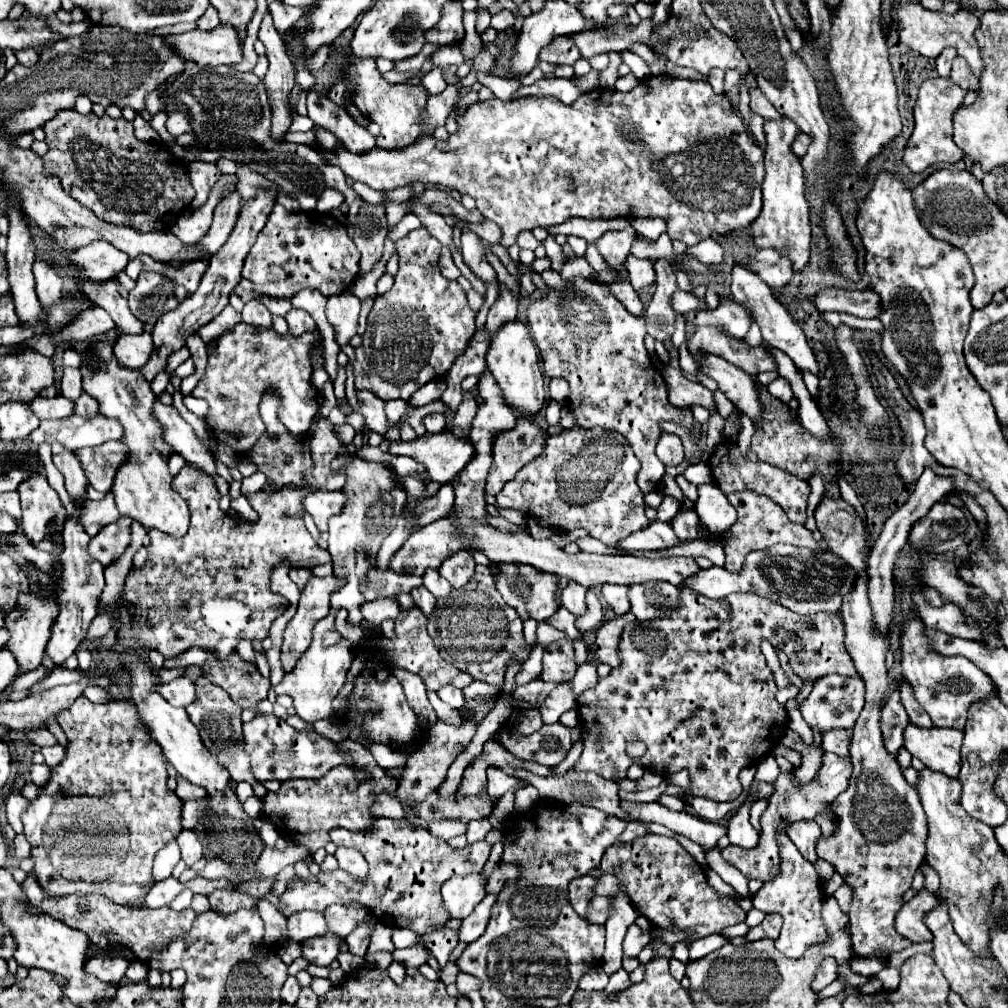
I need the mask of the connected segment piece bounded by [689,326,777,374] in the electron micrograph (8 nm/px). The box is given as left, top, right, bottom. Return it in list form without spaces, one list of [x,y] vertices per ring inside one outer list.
[[[715,326],[697,328],[697,332],[689,340],[689,352],[699,362],[701,362],[703,354],[721,356],[727,362],[743,368],[747,374],[759,374],[759,372],[767,372],[767,370],[777,370],[775,360],[765,352],[765,348],[761,348],[761,346],[751,348],[749,344],[745,344],[745,342],[741,342],[737,338],[725,336]]]

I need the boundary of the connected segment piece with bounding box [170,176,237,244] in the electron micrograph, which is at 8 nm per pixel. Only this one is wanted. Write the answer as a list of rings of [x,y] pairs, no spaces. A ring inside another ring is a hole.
[[[223,176],[215,188],[209,194],[209,200],[195,212],[179,216],[171,226],[170,231],[175,234],[182,242],[196,243],[198,242],[209,230],[215,206],[221,200],[221,192],[225,184],[237,184],[237,176]]]

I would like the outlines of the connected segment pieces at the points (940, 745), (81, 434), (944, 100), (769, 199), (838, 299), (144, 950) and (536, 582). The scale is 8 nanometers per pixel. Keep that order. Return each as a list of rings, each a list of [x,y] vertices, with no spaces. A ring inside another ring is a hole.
[[[915,724],[905,728],[905,748],[927,768],[941,770],[951,778],[957,778],[961,770],[961,742],[963,732],[955,728],[927,730]]]
[[[73,414],[61,420],[41,420],[41,426],[31,432],[31,448],[35,450],[41,442],[61,442],[65,448],[79,450],[87,446],[99,446],[107,440],[122,442],[121,436],[123,426],[113,418],[103,420],[103,416],[97,414],[93,420],[87,420]]]
[[[929,78],[921,84],[917,104],[915,104],[915,130],[905,146],[903,164],[913,172],[923,172],[933,164],[955,164],[963,158],[963,150],[953,142],[951,120],[957,108],[961,108],[965,98],[963,88],[959,88],[951,78]]]
[[[769,120],[765,122],[767,146],[765,146],[765,180],[763,180],[763,210],[751,224],[753,240],[757,248],[775,248],[781,256],[789,258],[793,272],[801,272],[809,262],[811,252],[811,220],[809,204],[805,200],[805,178],[799,158],[791,152],[791,144],[799,134],[793,120]]]
[[[825,288],[813,298],[813,304],[819,312],[847,312],[859,318],[879,316],[879,294],[873,290]]]
[[[29,874],[25,884],[23,884],[29,900],[43,908],[45,912],[49,912],[51,916],[55,916],[57,920],[63,920],[67,926],[71,928],[77,928],[81,932],[85,932],[91,940],[93,946],[101,948],[101,950],[109,950],[109,948],[115,948],[115,946],[125,946],[129,948],[133,954],[137,954],[139,960],[147,962],[151,952],[153,950],[161,950],[167,946],[169,940],[185,934],[191,930],[191,924],[195,920],[195,912],[193,908],[185,908],[183,912],[173,912],[169,906],[163,906],[163,908],[127,908],[127,906],[119,906],[111,900],[107,900],[105,896],[99,896],[99,894],[93,894],[93,896],[65,896],[65,898],[49,898],[45,896],[43,888],[37,884],[35,876]],[[79,904],[89,904],[89,912],[79,912]]]
[[[499,564],[495,584],[497,584],[497,590],[499,590],[501,598],[505,600],[505,604],[515,608],[523,620],[535,618],[537,622],[541,622],[541,620],[551,618],[559,610],[559,602],[555,598],[557,590],[559,590],[557,576],[551,576],[547,572],[539,572],[527,564],[513,564],[511,570],[509,570],[509,564]],[[509,576],[513,576],[513,578],[509,578]]]

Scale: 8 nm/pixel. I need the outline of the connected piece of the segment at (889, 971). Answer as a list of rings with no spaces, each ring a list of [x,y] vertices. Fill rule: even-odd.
[[[887,967],[871,978],[878,979],[884,986],[884,990],[895,990],[900,982],[900,970]]]

